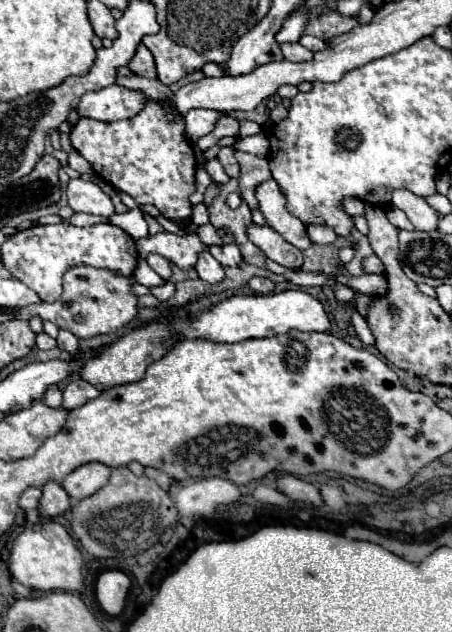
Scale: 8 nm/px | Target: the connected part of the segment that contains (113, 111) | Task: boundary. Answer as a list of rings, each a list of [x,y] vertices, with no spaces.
[[[110,85],[96,93],[86,93],[80,99],[78,113],[82,117],[92,117],[98,121],[118,121],[134,117],[144,103],[146,97],[140,91],[130,91],[126,87]]]

